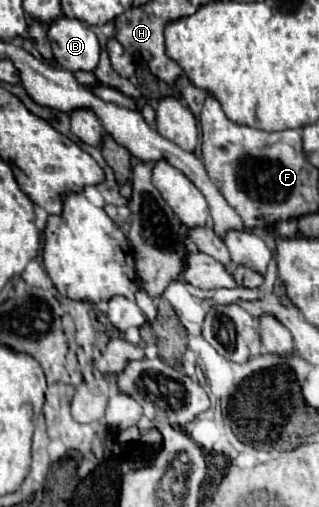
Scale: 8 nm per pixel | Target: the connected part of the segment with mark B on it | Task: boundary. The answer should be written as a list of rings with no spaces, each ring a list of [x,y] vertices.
[[[60,16],[48,24],[48,40],[56,62],[70,72],[92,72],[100,58],[96,34],[80,20]]]

